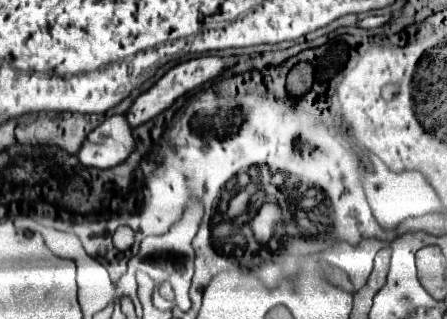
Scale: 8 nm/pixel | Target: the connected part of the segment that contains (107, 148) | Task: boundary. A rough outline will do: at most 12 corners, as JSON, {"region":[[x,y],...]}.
{"region":[[124,114],[94,128],[78,158],[84,166],[114,168],[136,148]]}

